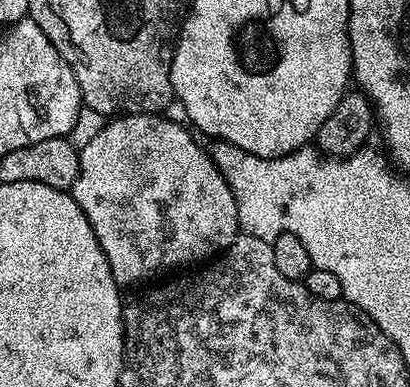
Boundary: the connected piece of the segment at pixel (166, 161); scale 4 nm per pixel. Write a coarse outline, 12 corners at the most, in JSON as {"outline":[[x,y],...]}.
{"outline":[[120,114],[70,195],[121,286],[236,241],[185,125]]}

